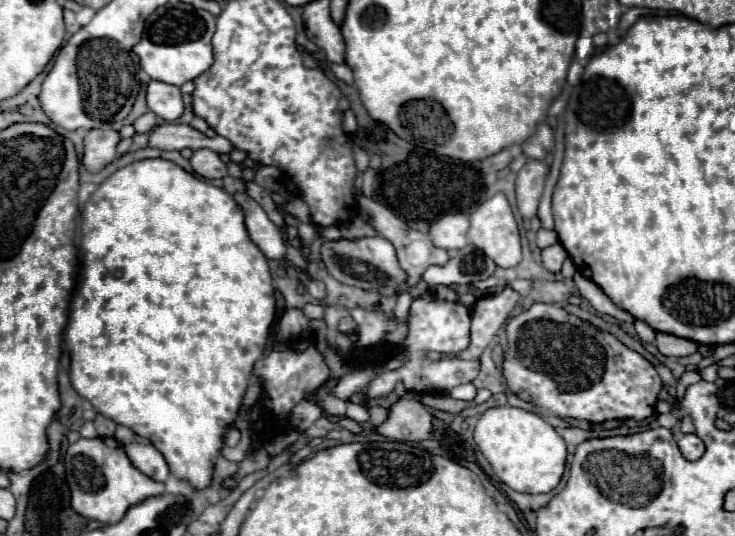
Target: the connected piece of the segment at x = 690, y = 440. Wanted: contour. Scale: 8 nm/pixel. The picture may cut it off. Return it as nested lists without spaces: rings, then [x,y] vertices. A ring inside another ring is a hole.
[[[675,432],[675,438],[677,438],[677,444],[679,444],[679,448],[681,448],[681,452],[683,452],[683,456],[687,460],[697,460],[705,452],[703,440],[697,434],[681,434],[681,432]]]

